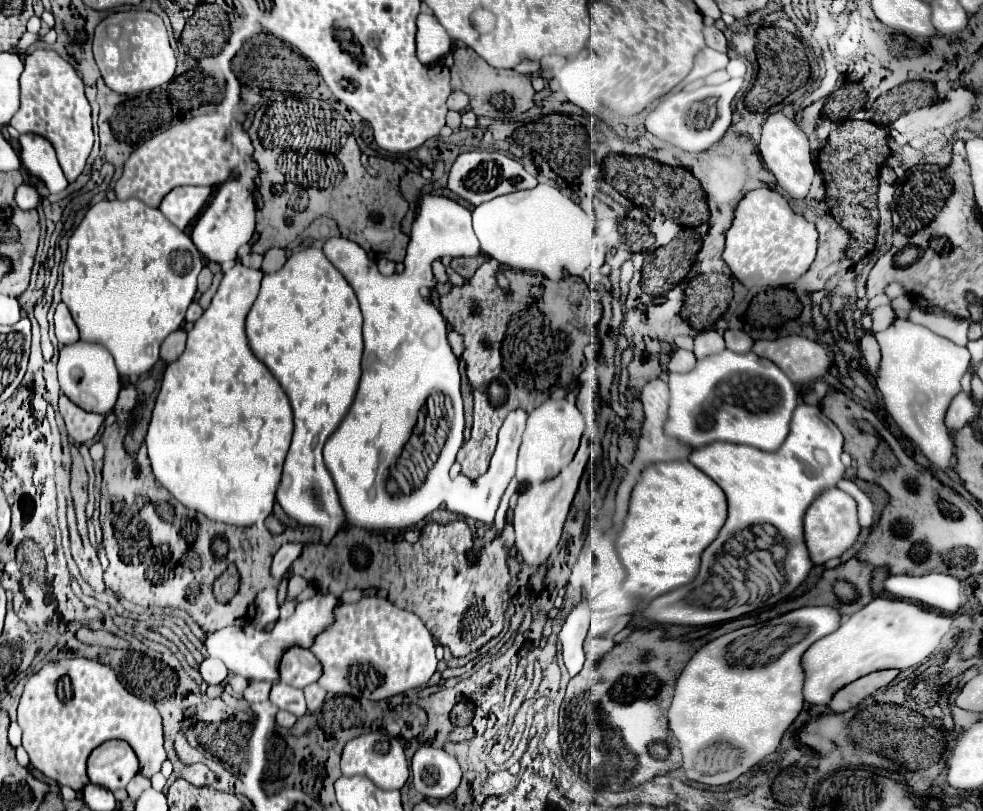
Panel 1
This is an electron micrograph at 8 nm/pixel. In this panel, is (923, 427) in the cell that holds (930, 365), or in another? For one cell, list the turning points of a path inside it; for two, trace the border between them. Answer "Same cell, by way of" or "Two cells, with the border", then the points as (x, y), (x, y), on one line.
Same cell, by way of (918, 396)

